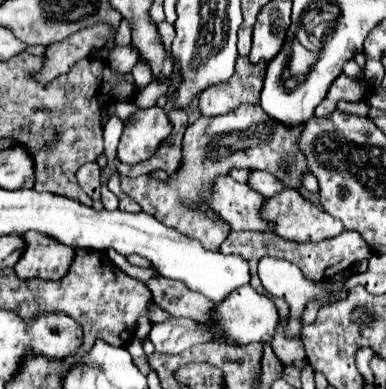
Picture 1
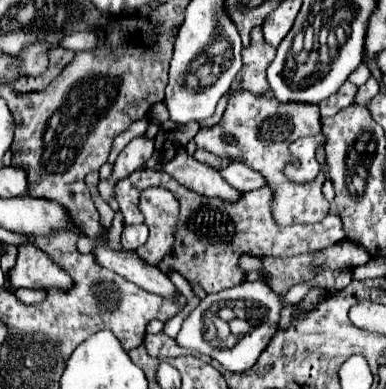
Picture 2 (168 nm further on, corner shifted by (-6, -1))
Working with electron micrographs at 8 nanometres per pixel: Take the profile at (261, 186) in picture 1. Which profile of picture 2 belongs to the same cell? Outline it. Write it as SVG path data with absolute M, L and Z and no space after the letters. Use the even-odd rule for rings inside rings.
M228 163L226 167L218 169L218 173L222 175L222 179L226 179L234 189L238 189L240 193L246 193L246 191L254 191L258 187L264 187L266 181L260 173L252 171L248 165L244 163Z

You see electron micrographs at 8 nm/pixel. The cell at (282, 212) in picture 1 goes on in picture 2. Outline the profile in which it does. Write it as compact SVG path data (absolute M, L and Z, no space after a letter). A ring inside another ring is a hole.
M140 169L116 185L116 201L120 203L120 211L126 223L144 223L142 213L138 211L138 199L140 193L150 185L170 189L180 203L178 239L174 239L172 251L164 255L158 269L162 273L166 273L168 269L176 269L188 281L200 283L208 293L218 293L222 289L246 281L246 271L242 271L238 265L240 255L292 257L292 255L326 249L344 239L344 231L338 215L328 215L326 219L314 225L278 227L270 215L272 191L268 187L242 193L242 199L238 199L238 203L226 203L224 199L218 197L198 195L196 191L182 187L164 171L154 171L154 169Z

